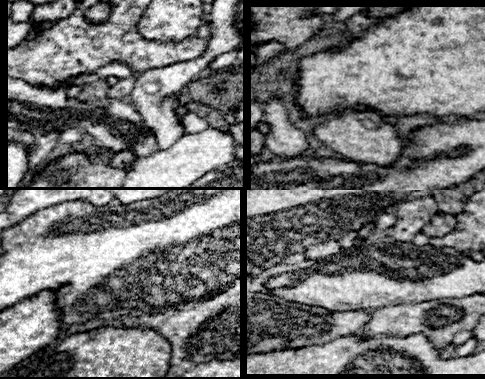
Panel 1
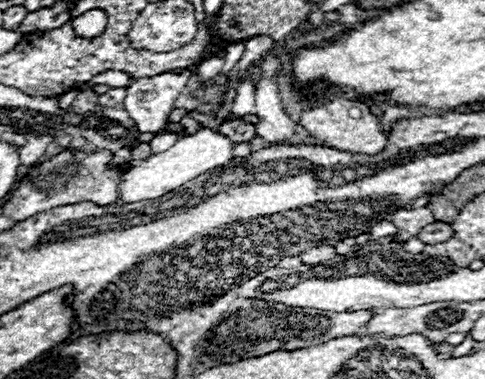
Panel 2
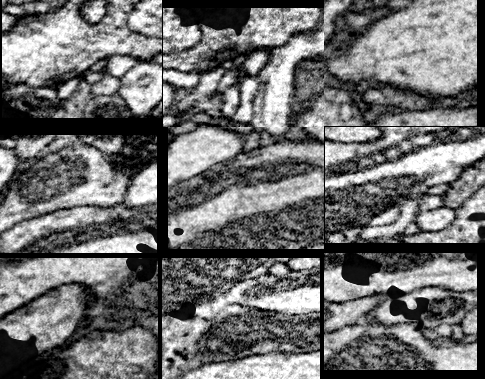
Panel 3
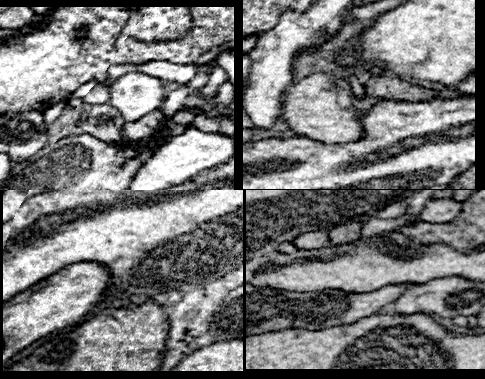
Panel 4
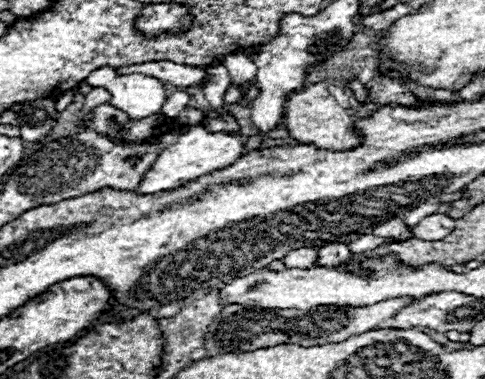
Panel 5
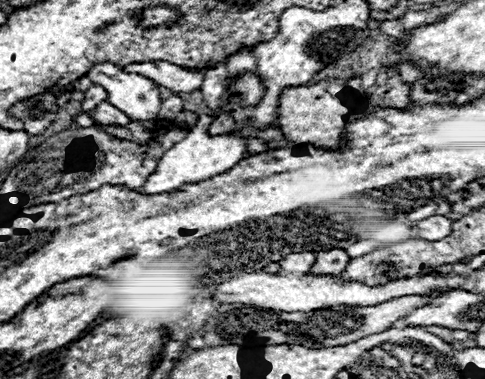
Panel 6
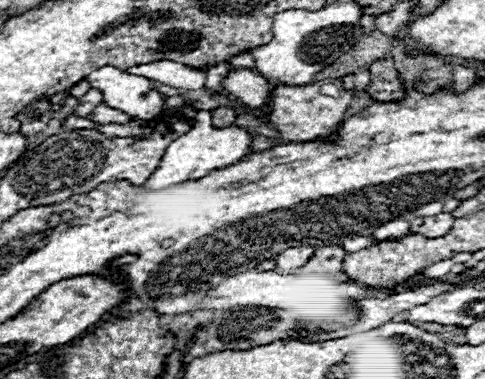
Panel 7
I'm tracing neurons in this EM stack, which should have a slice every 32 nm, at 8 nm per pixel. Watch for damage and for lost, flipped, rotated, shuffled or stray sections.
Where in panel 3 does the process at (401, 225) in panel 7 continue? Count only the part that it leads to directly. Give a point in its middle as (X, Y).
(386, 218)

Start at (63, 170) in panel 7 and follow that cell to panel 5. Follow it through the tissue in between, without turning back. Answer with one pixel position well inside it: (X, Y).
(81, 164)

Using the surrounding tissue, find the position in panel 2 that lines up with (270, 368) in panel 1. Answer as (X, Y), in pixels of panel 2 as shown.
(267, 373)

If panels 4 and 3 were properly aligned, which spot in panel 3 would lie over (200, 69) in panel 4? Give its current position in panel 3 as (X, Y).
(206, 77)

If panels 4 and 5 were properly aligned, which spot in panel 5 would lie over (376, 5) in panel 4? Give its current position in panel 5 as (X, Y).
(382, 13)

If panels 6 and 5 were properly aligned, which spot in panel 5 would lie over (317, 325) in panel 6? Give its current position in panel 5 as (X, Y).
(312, 321)

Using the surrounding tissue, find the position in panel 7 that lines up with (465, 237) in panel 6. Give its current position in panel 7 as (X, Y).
(465, 236)

